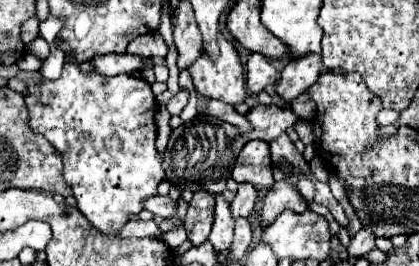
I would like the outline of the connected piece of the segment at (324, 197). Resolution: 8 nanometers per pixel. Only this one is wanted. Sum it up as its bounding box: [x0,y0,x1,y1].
[313,179,349,229]

